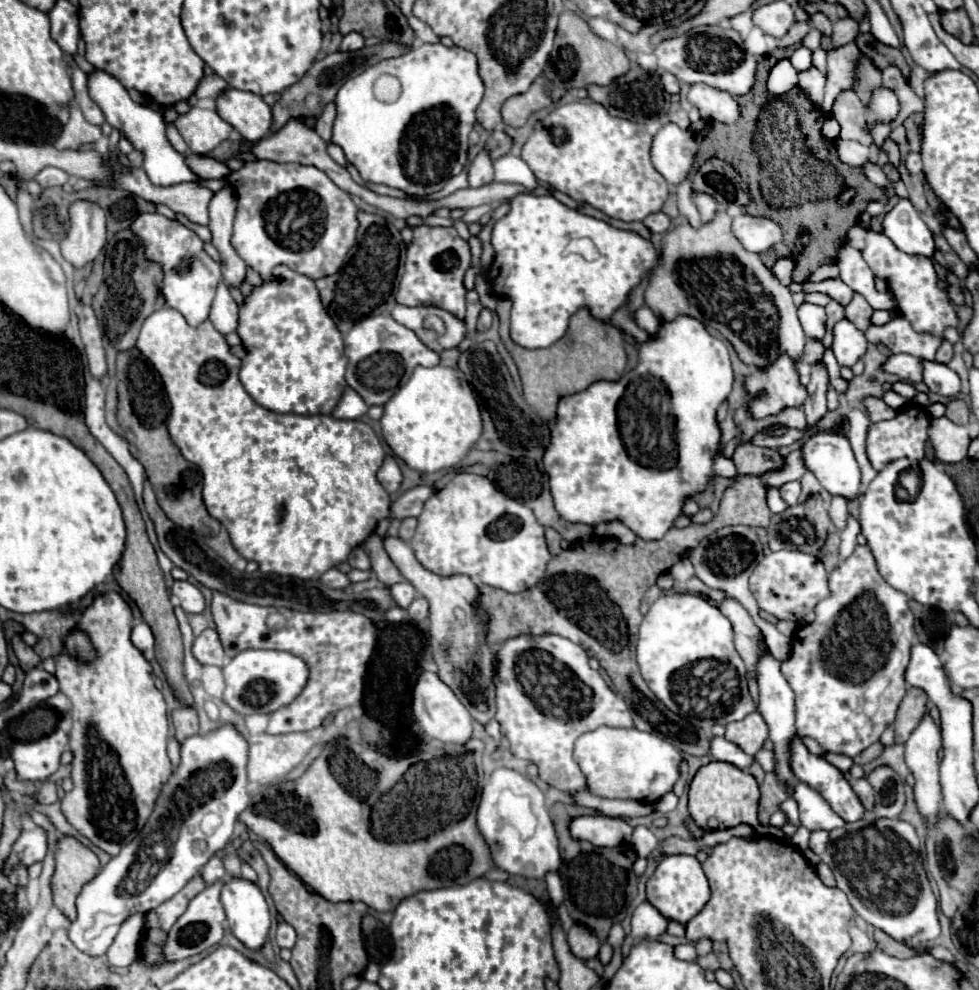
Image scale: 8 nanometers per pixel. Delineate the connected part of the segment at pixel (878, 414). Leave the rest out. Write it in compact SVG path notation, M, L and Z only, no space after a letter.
M865 397L863 405L873 423L883 421L883 419L893 419L893 415L895 415L895 409L891 409L881 397Z

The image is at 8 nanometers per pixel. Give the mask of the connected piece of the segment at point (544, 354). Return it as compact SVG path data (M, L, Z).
M499 297L495 311L499 313L499 321L501 321L499 335L519 367L519 375L521 375L521 383L523 383L523 397L545 421L555 421L557 401L563 395L579 393L579 391L587 389L591 383L607 379L607 377L619 379L625 371L627 355L623 349L621 331L609 323L595 321L587 309L579 309L569 321L567 335L563 335L557 343L553 343L551 347L545 347L545 349L525 349L521 345L513 343L513 339L509 337L511 301L507 297Z

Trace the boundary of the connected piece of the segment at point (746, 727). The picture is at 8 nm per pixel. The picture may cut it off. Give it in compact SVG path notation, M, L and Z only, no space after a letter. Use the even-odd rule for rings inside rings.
M751 713L741 721L733 721L727 725L725 739L741 747L747 755L755 755L759 749L763 749L765 739L769 737L769 729L761 713Z

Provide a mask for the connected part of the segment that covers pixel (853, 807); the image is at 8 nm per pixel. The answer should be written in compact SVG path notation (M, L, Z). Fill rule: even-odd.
M795 735L791 739L791 743L789 743L789 765L791 765L793 775L799 781L803 781L803 783L811 785L813 789L817 789L823 795L823 799L831 805L831 809L841 819L845 819L845 821L859 821L865 815L865 809L861 807L861 801L857 799L857 795L853 795L853 789L847 783L847 779L841 775L841 771L837 767L833 767L831 763L827 763L823 757L809 753L809 749L803 745L803 741L801 741L799 735Z

